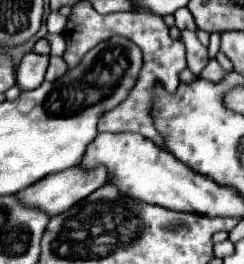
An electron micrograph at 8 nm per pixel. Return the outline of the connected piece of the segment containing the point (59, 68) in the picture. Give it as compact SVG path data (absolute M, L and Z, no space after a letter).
M50 56L50 66L48 66L48 72L46 72L46 80L54 82L62 74L66 74L66 70L68 70L68 66L60 56Z

